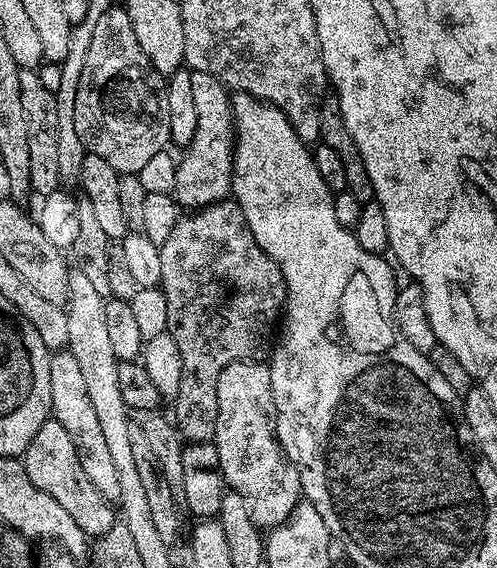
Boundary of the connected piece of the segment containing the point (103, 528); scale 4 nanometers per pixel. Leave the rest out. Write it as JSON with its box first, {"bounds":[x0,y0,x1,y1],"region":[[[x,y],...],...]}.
{"bounds":[21,418,116,538],"region":[[[48,418],[40,430],[28,442],[21,457],[22,465],[28,470],[28,478],[32,478],[32,486],[36,490],[44,490],[61,508],[76,521],[76,526],[84,530],[87,538],[97,538],[112,530],[116,523],[116,508],[109,500],[105,500],[96,486],[88,482],[84,469],[80,466],[80,458],[76,454],[76,446],[72,446],[72,438],[68,438],[68,430],[60,426],[60,422]]]}

